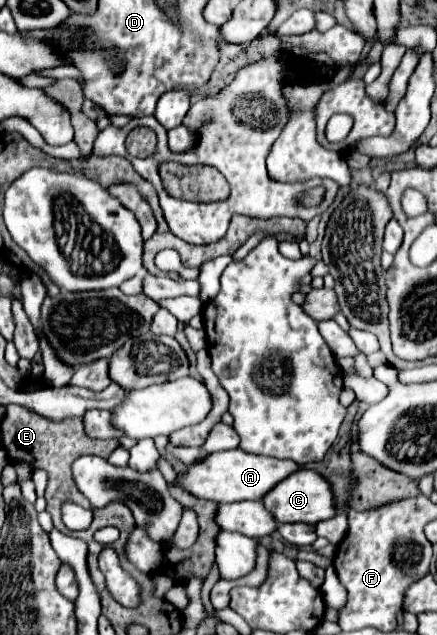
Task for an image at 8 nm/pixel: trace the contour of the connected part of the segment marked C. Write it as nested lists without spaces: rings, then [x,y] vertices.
[[[302,469],[302,473],[294,473],[294,477],[288,477],[278,485],[278,489],[272,489],[264,499],[266,509],[276,517],[278,523],[320,523],[336,515],[336,503],[334,503],[334,491],[332,483],[320,475],[314,469]]]

